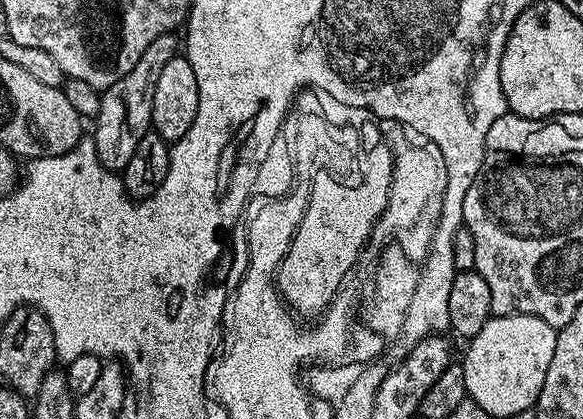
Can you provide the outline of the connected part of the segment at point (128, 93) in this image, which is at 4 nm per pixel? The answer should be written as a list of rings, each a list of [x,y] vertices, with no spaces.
[[[175,33],[158,36],[158,40],[153,40],[146,47],[146,52],[142,52],[138,64],[134,64],[134,68],[130,68],[130,72],[126,72],[126,76],[122,76],[122,80],[118,80],[113,86],[101,93],[100,111],[94,119],[96,131],[90,134],[90,141],[96,145],[96,161],[102,163],[108,170],[123,172],[126,164],[130,164],[130,156],[134,156],[134,148],[138,148],[138,140],[142,140],[142,136],[149,133],[152,125],[154,84],[158,84],[158,76],[162,76],[162,68],[166,68],[166,64],[170,64],[170,60],[177,57],[178,38],[176,42],[176,37]]]

